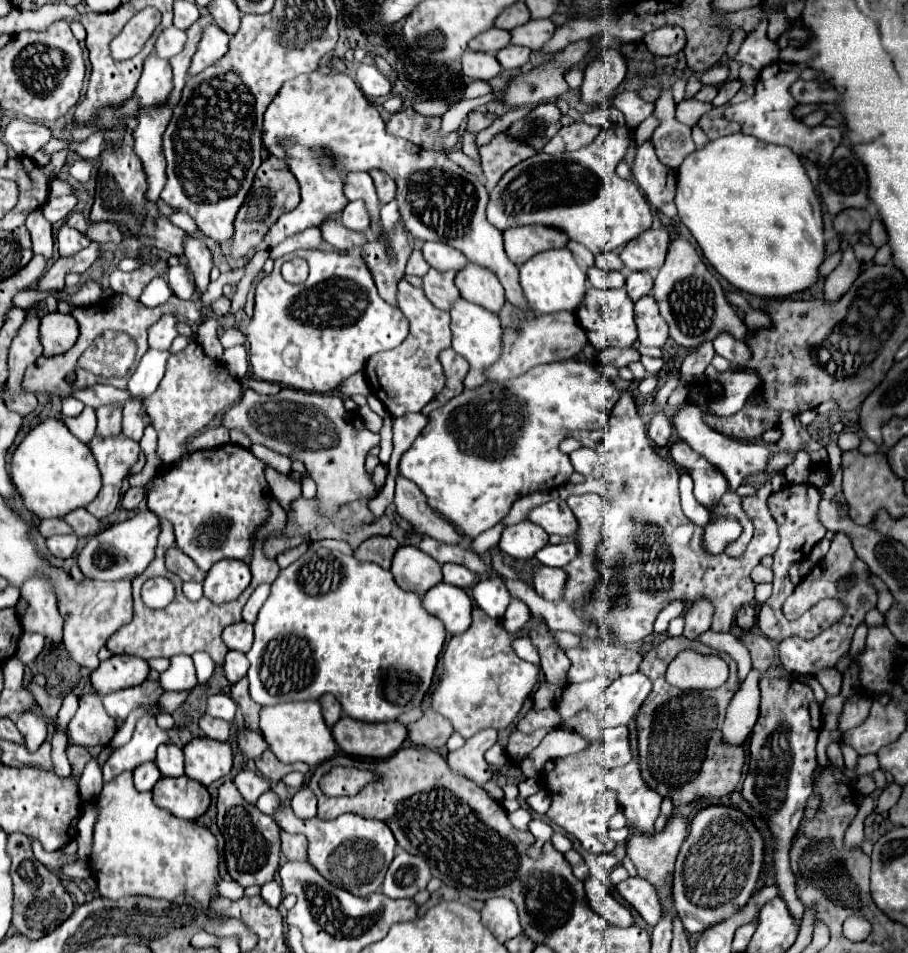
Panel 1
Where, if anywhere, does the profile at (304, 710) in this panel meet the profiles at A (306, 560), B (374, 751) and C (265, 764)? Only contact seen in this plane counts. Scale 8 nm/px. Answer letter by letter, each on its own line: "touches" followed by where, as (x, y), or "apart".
A: touches (289, 701)
B: touches (334, 739)
C: touches (289, 763)

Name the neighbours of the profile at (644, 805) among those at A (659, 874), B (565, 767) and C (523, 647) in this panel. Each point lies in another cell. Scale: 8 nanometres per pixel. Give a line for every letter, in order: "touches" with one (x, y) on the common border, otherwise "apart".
A: touches (644, 834)
B: touches (612, 767)
C: apart

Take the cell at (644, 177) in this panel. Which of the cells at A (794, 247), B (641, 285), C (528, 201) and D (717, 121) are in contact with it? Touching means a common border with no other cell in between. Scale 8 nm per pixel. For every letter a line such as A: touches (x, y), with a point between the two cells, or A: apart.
A: touches (673, 198)
B: apart
C: touches (643, 193)
D: apart

